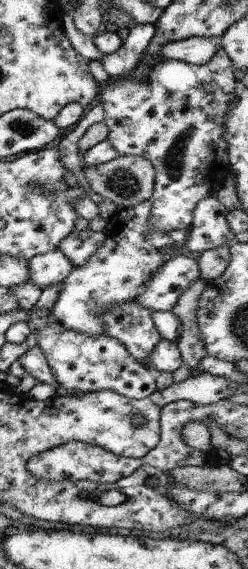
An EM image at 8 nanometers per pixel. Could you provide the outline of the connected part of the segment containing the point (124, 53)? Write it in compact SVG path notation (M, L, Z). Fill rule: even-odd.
M150 23L137 24L129 29L125 42L116 52L104 54L98 60L112 80L128 77L141 61L154 34L155 26Z

